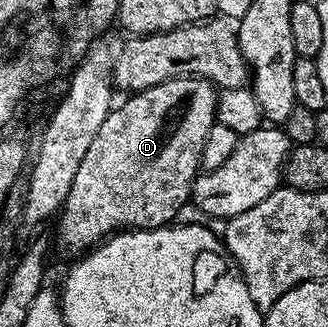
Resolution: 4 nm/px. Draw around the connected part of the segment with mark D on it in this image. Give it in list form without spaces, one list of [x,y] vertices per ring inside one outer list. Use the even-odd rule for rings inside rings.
[[[198,78],[169,80],[128,94],[124,99],[127,100],[120,107],[119,104],[112,106],[97,137],[93,137],[77,169],[77,177],[73,177],[69,197],[65,197],[58,212],[59,243],[67,251],[86,253],[124,229],[148,231],[154,227],[166,227],[191,198],[191,186],[201,171],[205,139],[210,127],[217,122],[215,106],[219,91],[215,83]]]

